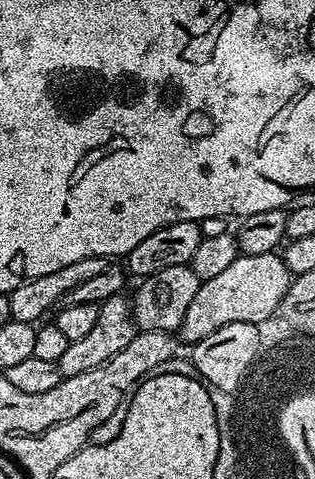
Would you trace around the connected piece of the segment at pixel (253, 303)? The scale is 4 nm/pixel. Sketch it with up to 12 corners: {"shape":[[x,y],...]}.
{"shape":[[278,252],[244,253],[202,282],[184,346],[225,323],[262,326],[293,274]]}

